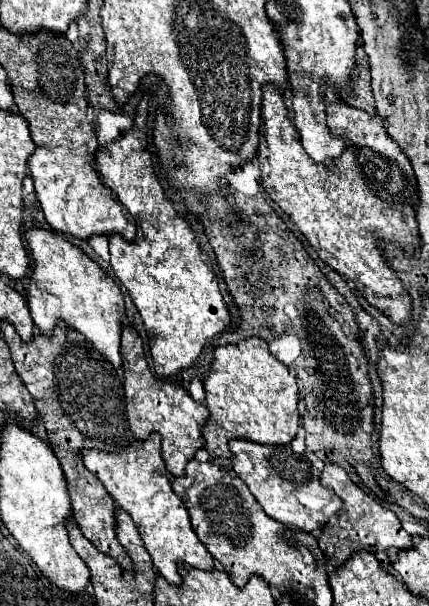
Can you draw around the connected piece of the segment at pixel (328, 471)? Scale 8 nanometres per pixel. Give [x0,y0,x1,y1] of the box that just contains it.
[318,462,412,572]

